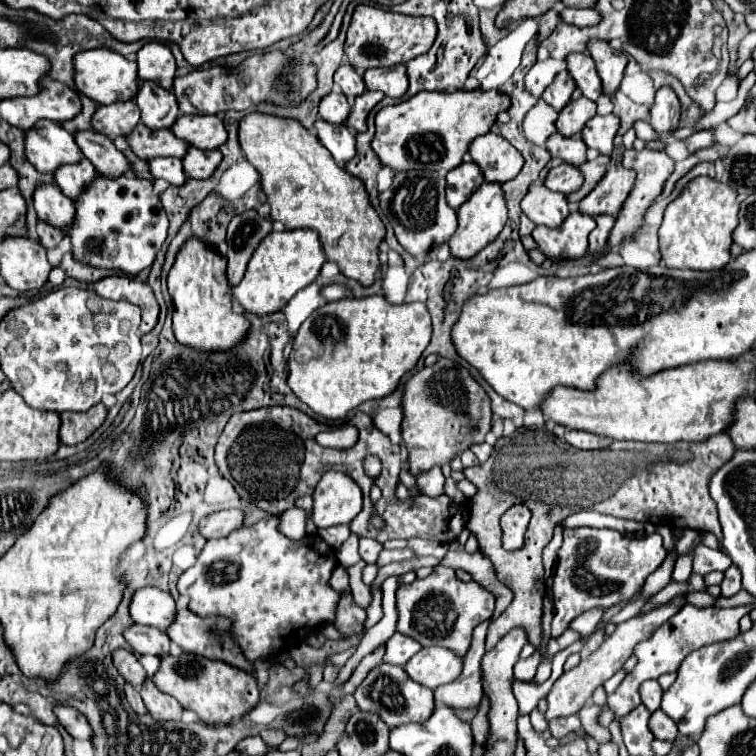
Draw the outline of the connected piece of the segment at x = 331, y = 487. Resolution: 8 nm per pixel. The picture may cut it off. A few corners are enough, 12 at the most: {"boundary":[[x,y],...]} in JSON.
{"boundary":[[328,471],[314,489],[318,529],[350,523],[362,509],[360,487]]}

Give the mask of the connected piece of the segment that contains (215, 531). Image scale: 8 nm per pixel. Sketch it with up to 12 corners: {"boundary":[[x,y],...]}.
{"boundary":[[244,511],[212,513],[198,531],[206,539],[226,537],[244,525]]}

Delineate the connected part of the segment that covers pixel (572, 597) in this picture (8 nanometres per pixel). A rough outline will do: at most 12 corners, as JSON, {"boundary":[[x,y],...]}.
{"boundary":[[566,529],[552,635],[632,597],[662,563],[658,533]]}

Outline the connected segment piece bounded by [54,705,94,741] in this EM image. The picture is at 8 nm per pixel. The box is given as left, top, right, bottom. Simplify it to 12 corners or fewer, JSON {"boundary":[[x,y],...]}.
{"boundary":[[58,705],[56,717],[72,737],[92,741],[94,731],[82,713]]}

